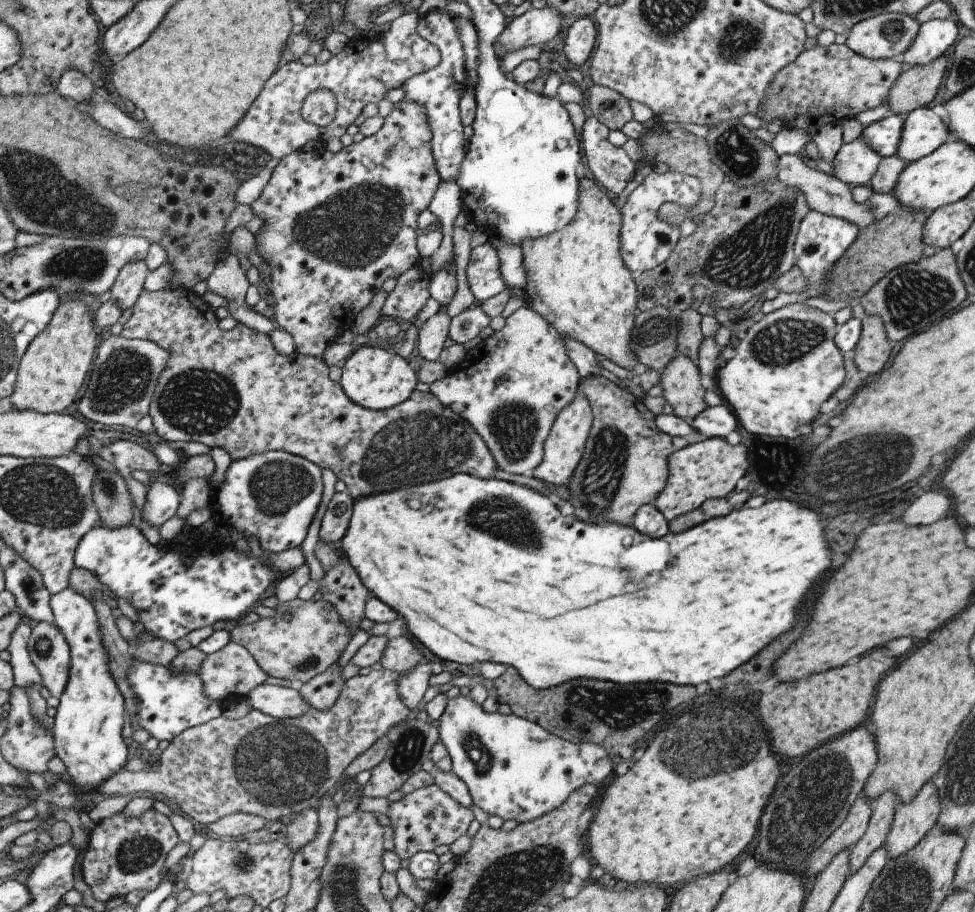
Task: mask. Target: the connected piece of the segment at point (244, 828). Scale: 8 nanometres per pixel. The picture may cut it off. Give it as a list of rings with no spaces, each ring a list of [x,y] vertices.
[[[233,812],[231,815],[219,818],[218,821],[205,824],[205,829],[215,836],[231,839],[241,836],[241,834],[247,834],[247,832],[257,832],[265,822],[261,816],[255,816],[255,814]]]

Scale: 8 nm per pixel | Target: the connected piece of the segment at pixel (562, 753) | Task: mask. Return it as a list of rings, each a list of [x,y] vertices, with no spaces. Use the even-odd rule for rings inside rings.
[[[458,695],[447,700],[438,721],[438,741],[447,748],[452,774],[467,788],[472,804],[485,814],[499,816],[503,821],[531,822],[561,806],[579,786],[599,784],[613,769],[608,752],[601,746],[589,742],[566,742],[543,730],[537,723],[518,718],[517,715],[486,712],[469,697]]]

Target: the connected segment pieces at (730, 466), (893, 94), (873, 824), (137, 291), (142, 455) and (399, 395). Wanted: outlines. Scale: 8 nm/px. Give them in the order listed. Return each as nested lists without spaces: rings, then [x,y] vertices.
[[[706,438],[674,450],[667,458],[669,472],[665,486],[655,498],[655,508],[667,522],[687,514],[709,499],[724,498],[747,470],[747,455],[742,444],[731,446],[722,438]]]
[[[944,53],[929,64],[905,68],[887,94],[885,105],[889,106],[889,112],[896,116],[906,116],[914,109],[929,104],[941,86],[946,56]]]
[[[885,791],[873,800],[872,811],[861,838],[851,848],[848,856],[848,872],[855,872],[867,857],[885,844],[898,798],[895,793]]]
[[[145,261],[131,262],[119,274],[118,281],[111,290],[111,297],[117,300],[117,304],[123,308],[123,312],[136,306],[138,299],[145,291],[144,287],[149,274]]]
[[[120,439],[109,447],[115,456],[114,465],[122,476],[129,478],[133,470],[154,472],[159,470],[159,460],[147,448],[135,442]]]
[[[362,346],[340,363],[341,377],[338,382],[347,398],[358,406],[373,410],[393,408],[409,398],[414,392],[417,378],[416,371],[408,366],[408,359],[397,356],[391,350],[374,346]]]

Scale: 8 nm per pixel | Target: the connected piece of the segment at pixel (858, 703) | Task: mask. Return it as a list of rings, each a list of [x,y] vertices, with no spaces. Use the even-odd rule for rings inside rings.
[[[877,648],[861,656],[857,666],[845,664],[837,670],[813,674],[807,680],[779,684],[771,692],[761,694],[757,700],[757,712],[761,722],[769,730],[773,750],[787,758],[803,756],[805,752],[819,746],[825,738],[839,736],[855,728],[865,718],[869,702],[873,700],[875,694],[875,686],[889,668],[893,668],[893,658],[885,656],[883,650]],[[831,676],[833,682],[837,682],[835,686],[831,686]]]

